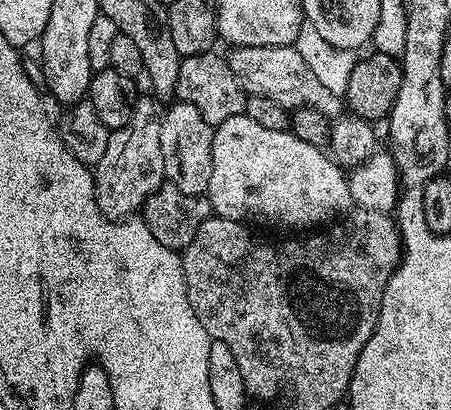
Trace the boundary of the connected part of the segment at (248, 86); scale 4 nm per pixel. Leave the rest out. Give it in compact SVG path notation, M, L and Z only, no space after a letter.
M295 45L238 46L227 52L229 54L226 54L226 61L230 72L234 72L245 95L257 94L266 100L274 100L274 104L282 104L282 108L286 108L290 112L305 106L322 112L329 120L341 117L341 95L330 92L330 88L322 88L318 76L314 76L314 72L310 72L310 64L306 64L306 60L302 60Z

